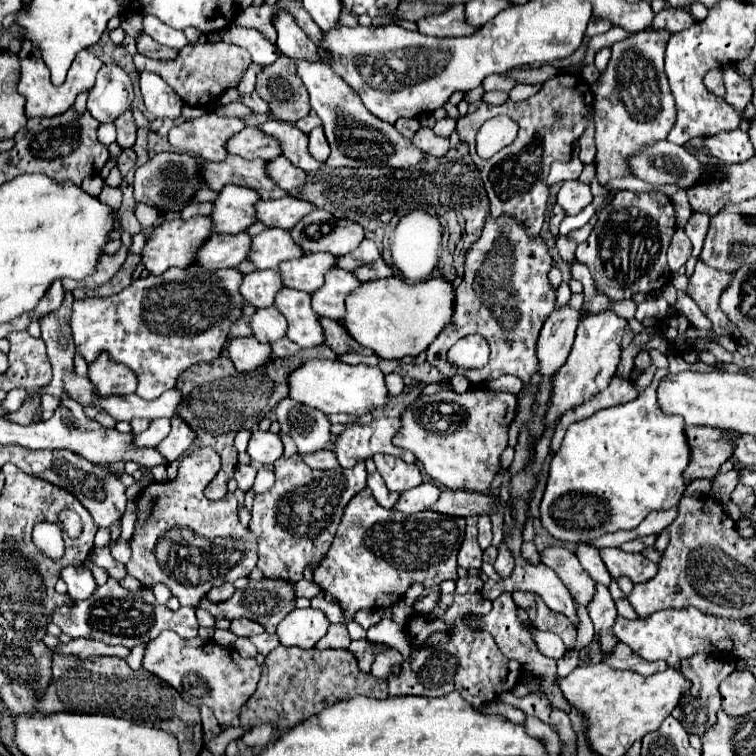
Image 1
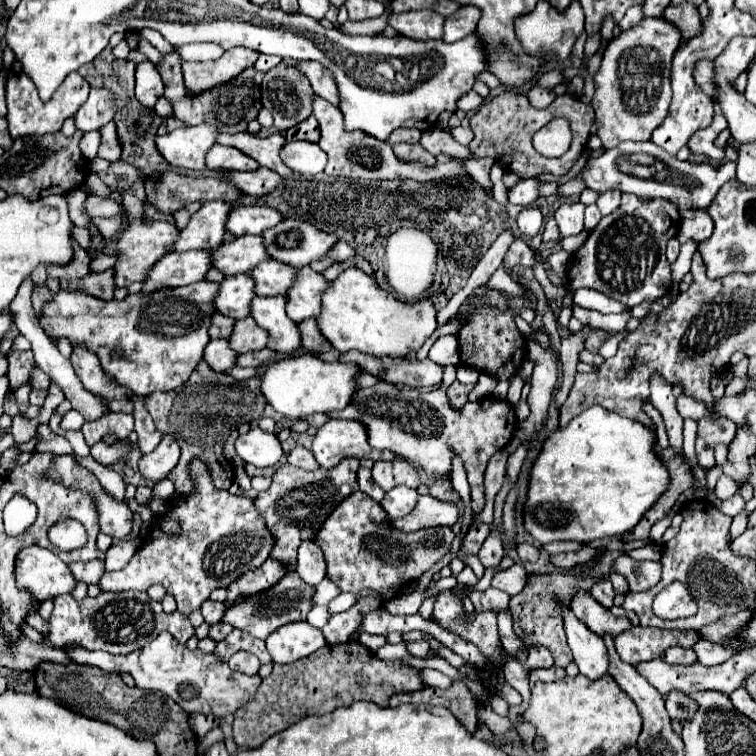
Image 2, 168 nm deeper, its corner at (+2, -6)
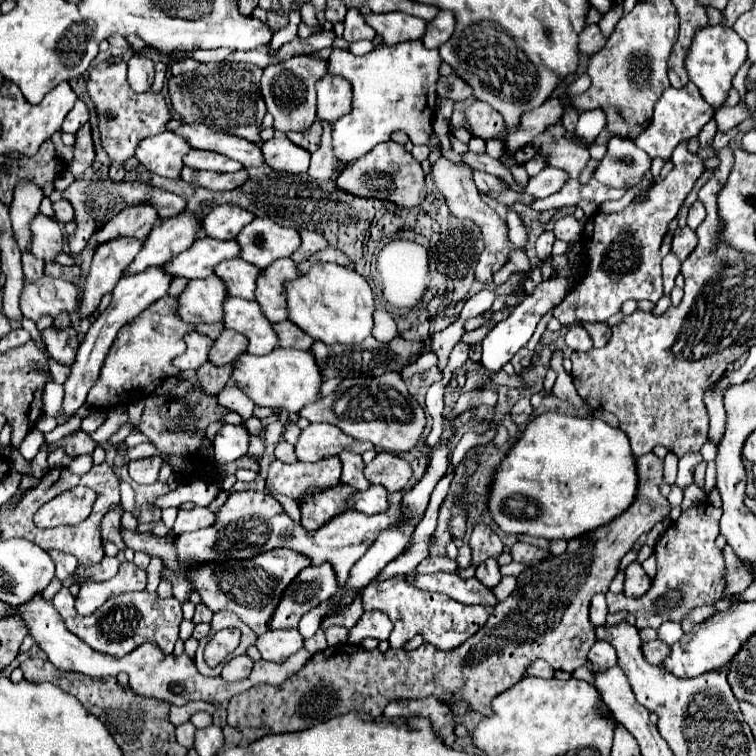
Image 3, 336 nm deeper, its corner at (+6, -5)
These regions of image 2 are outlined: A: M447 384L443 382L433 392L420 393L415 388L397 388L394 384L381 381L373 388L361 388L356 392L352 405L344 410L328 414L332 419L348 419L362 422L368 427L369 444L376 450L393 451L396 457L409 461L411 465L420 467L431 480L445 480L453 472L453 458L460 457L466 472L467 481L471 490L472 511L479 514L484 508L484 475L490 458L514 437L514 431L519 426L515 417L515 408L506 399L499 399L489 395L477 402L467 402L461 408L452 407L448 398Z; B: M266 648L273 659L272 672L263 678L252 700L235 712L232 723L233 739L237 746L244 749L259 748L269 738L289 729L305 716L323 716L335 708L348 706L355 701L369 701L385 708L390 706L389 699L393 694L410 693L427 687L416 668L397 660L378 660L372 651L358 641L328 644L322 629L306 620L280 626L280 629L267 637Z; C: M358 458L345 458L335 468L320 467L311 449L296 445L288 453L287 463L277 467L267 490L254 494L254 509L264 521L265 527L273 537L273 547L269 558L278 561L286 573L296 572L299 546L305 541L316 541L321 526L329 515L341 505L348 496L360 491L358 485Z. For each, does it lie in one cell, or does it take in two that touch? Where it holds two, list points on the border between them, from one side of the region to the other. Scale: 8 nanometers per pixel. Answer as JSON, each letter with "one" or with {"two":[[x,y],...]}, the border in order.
{"A":"one","B":{"two":[[327,644],[322,645],[309,655],[290,663],[273,663]]},"C":{"two":[[287,463],[306,470],[320,467]]}}

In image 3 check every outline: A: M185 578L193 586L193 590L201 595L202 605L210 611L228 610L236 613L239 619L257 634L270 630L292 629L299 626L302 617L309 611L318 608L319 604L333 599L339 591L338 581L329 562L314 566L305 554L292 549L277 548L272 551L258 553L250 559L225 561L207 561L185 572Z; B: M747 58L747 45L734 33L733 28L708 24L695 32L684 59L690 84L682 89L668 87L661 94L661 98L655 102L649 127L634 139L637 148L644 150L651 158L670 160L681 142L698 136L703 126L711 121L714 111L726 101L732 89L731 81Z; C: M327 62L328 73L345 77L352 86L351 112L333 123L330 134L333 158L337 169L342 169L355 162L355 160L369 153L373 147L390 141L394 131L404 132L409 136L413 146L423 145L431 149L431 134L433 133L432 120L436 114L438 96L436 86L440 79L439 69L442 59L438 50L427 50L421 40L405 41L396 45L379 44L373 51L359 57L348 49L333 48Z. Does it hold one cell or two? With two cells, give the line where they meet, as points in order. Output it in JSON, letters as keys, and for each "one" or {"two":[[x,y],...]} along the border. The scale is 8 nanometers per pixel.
{"A":{"two":[[311,564],[305,567],[282,593],[280,601],[269,620],[270,629]]},"B":{"two":[[690,84],[692,82],[701,96],[715,109]]},"C":"one"}

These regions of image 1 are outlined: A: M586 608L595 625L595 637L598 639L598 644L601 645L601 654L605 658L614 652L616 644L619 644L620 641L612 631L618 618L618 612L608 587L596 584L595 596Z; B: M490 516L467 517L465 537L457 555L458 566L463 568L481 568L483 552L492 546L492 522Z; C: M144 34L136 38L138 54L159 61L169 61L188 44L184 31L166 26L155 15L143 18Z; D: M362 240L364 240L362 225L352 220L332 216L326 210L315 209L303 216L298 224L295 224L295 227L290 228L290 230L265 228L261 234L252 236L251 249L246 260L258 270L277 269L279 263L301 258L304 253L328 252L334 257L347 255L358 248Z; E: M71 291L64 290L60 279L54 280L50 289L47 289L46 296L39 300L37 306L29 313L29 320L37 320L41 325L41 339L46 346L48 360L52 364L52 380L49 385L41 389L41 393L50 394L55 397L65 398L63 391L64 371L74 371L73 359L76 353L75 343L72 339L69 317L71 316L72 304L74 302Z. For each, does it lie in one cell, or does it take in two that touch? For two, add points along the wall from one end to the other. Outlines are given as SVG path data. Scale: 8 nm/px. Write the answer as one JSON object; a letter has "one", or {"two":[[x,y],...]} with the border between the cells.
{"A":"one","B":{"two":[[478,517],[476,522],[477,542],[483,550]]},"C":{"two":[[144,33],[158,43],[176,47],[179,50]]},"D":{"two":[[288,230],[290,237],[304,252]]},"E":{"two":[[64,290],[60,306],[53,311],[44,313],[37,320]]}}

